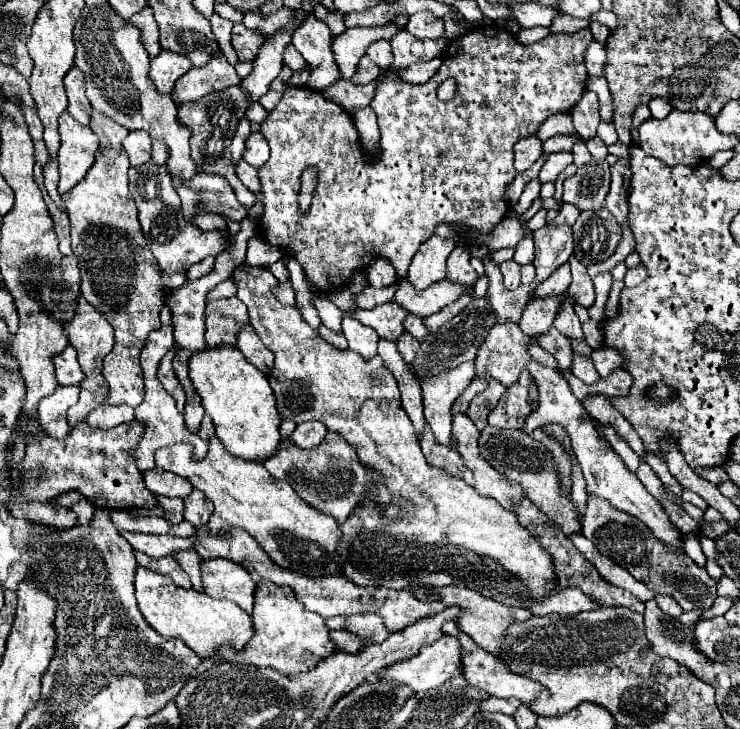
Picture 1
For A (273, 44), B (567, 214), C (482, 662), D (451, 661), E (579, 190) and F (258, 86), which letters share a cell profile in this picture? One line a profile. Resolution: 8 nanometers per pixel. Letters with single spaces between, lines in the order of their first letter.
A F
B
C
D
E

